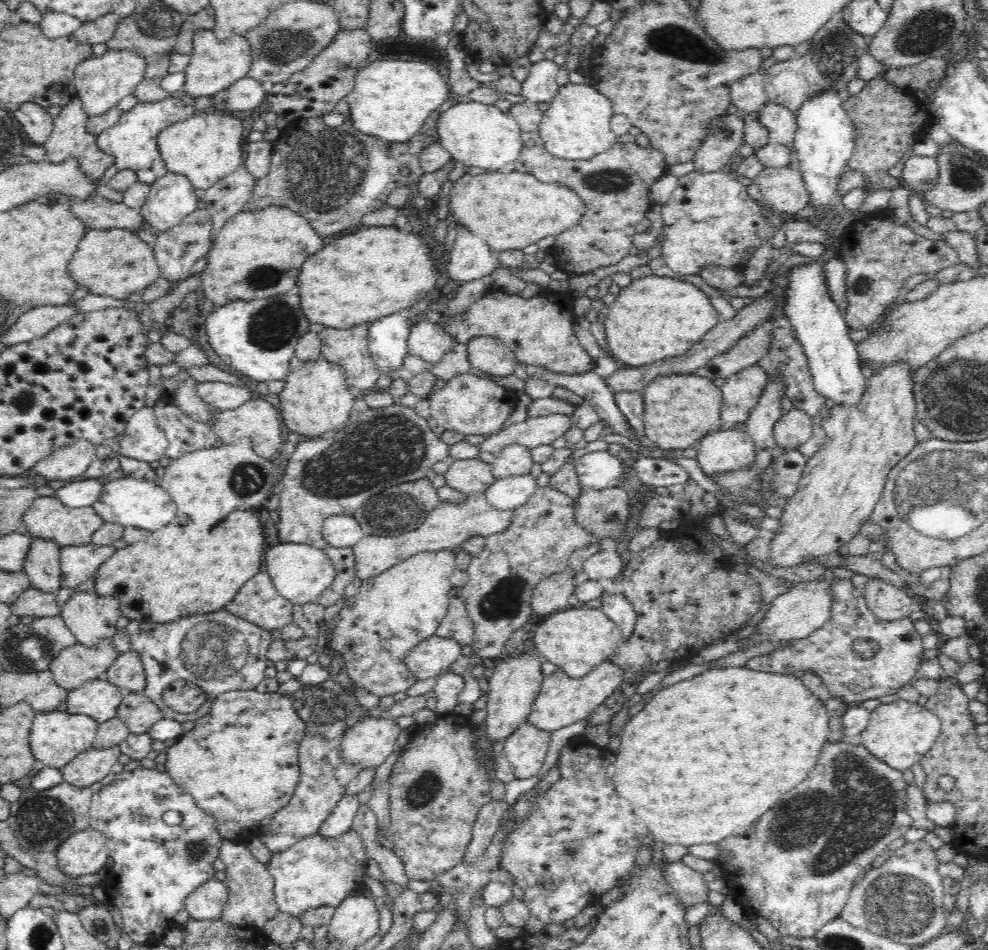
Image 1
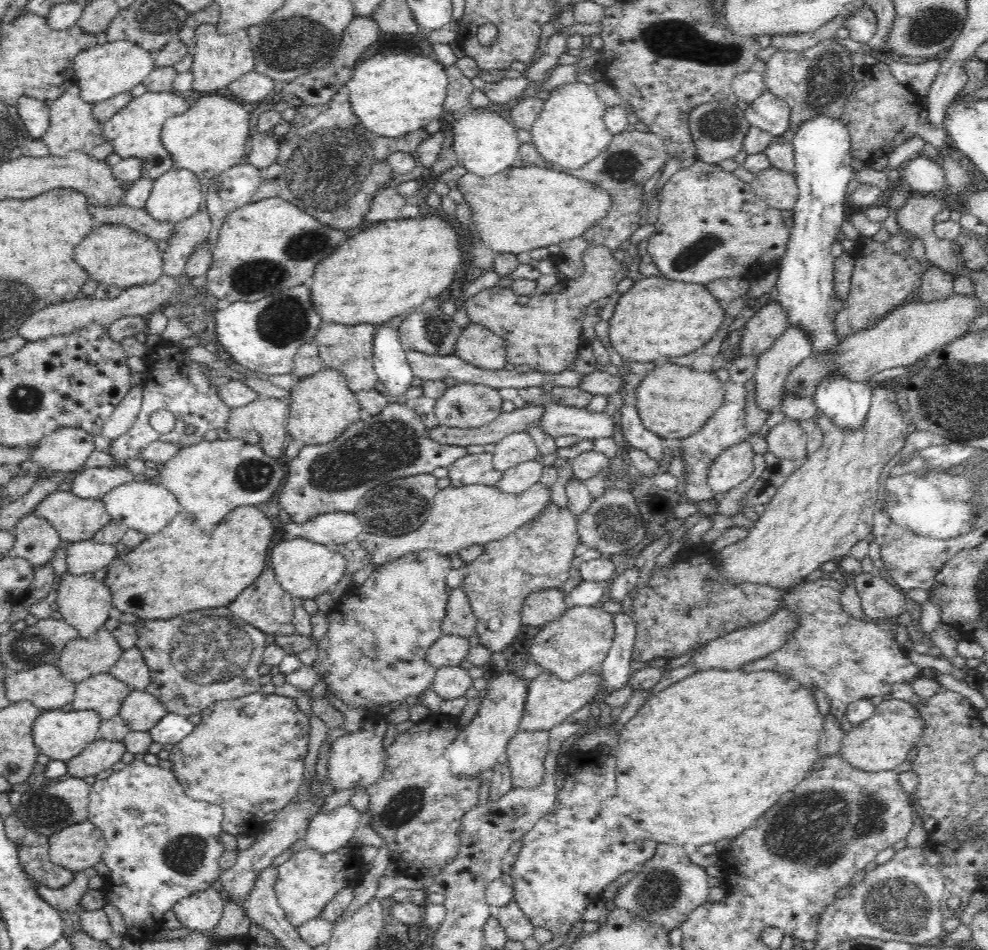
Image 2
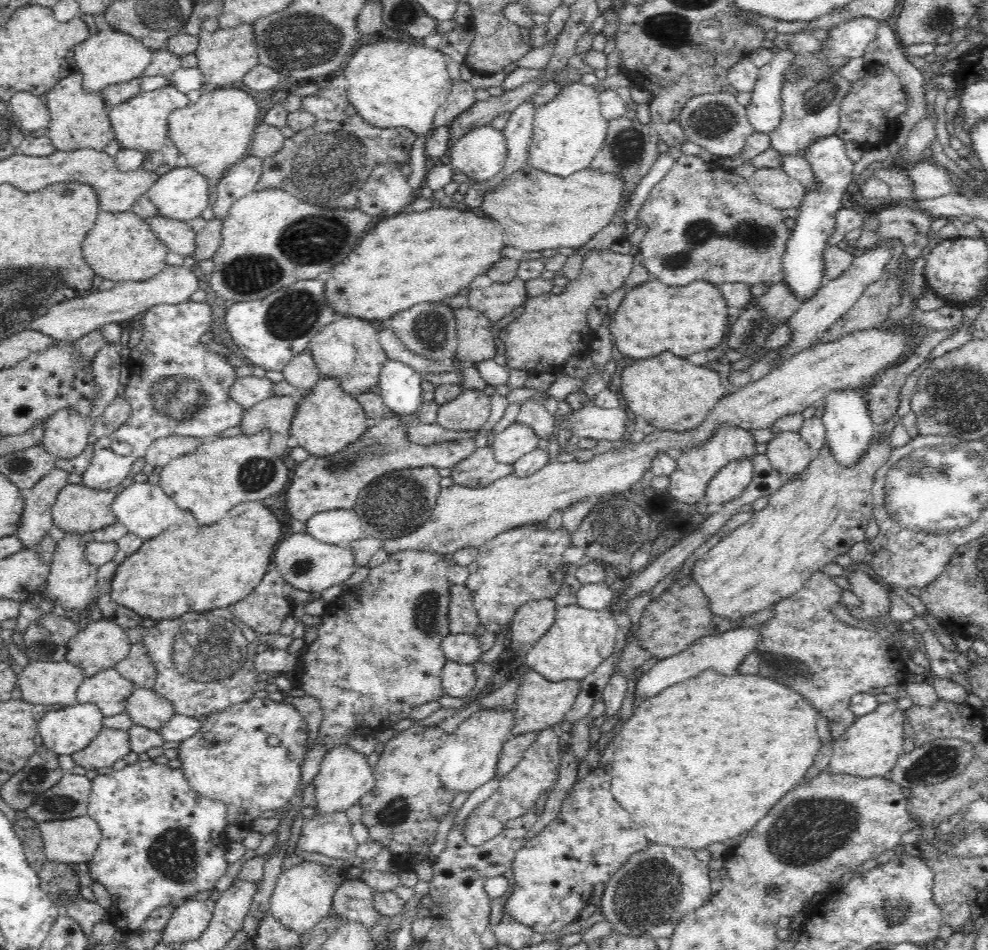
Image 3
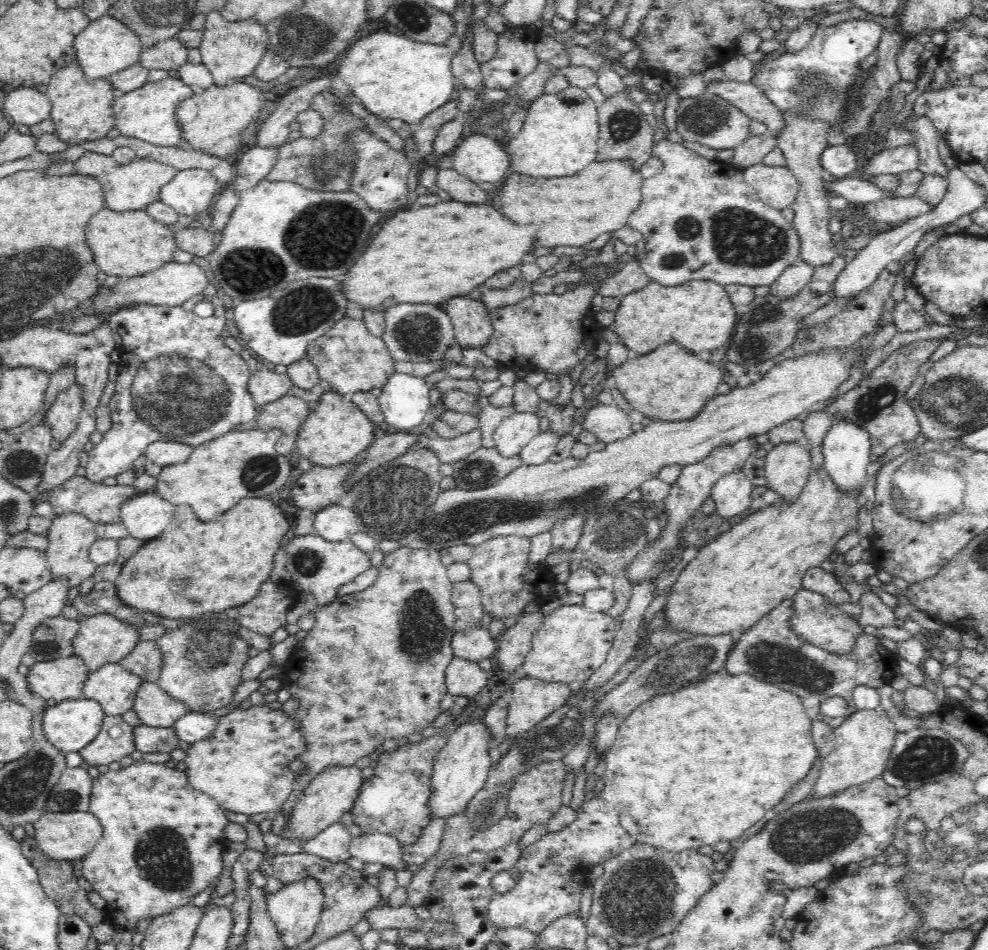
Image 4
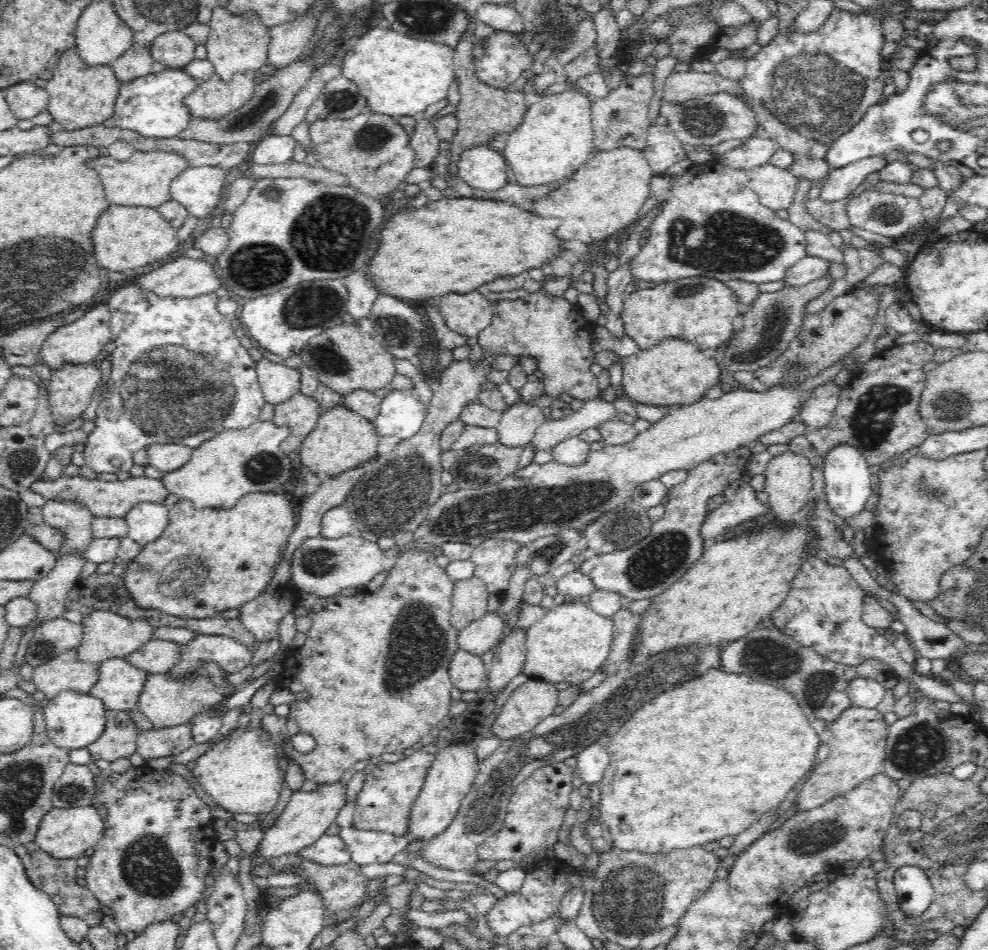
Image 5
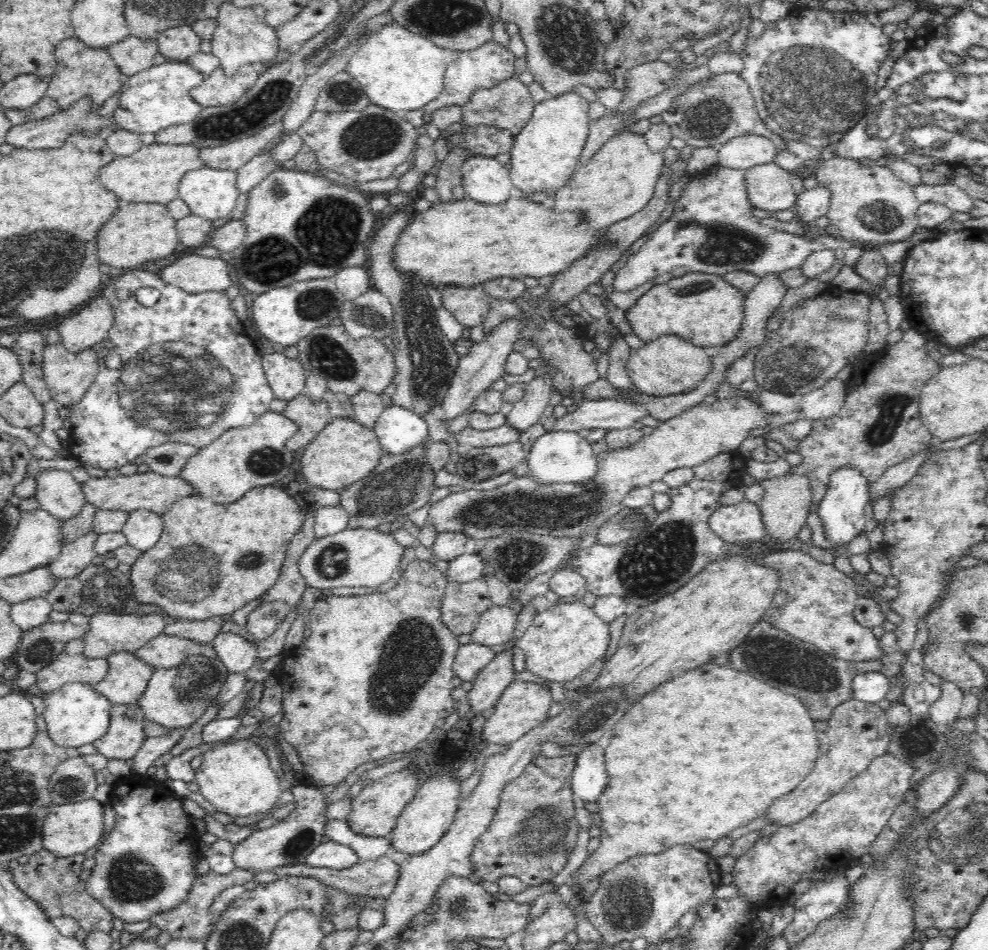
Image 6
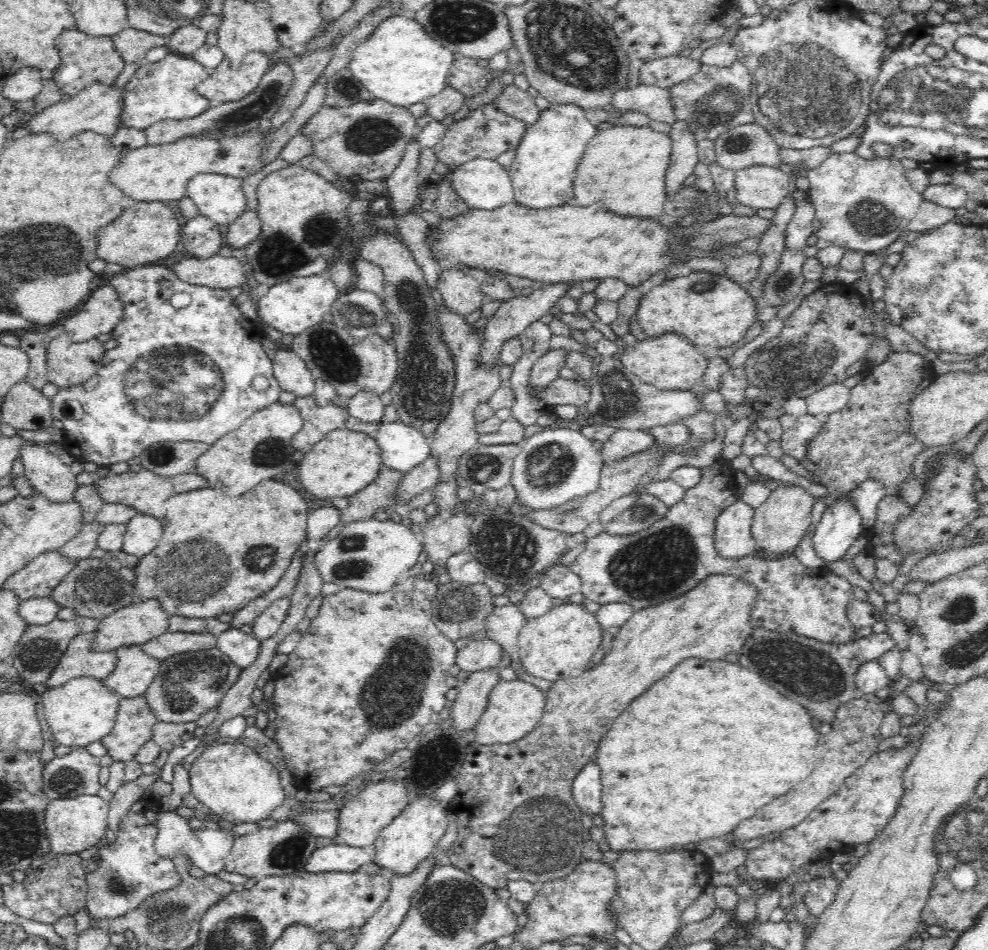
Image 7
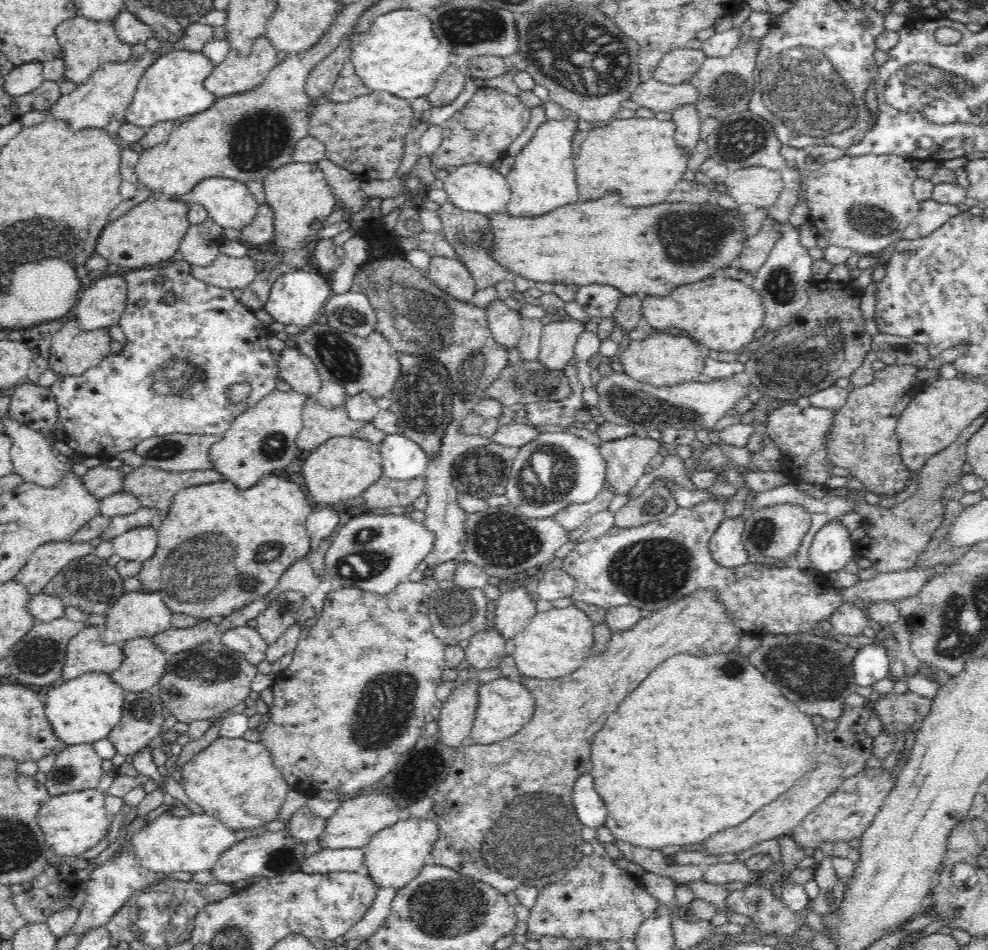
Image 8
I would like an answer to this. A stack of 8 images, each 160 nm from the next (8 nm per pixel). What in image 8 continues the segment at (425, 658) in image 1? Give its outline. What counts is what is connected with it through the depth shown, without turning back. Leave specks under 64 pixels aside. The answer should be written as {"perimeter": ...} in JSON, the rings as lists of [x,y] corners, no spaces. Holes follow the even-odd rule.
{"perimeter":[[[521,581],[521,587],[505,588],[496,600],[494,627],[501,636],[514,639],[537,613],[536,601]]]}

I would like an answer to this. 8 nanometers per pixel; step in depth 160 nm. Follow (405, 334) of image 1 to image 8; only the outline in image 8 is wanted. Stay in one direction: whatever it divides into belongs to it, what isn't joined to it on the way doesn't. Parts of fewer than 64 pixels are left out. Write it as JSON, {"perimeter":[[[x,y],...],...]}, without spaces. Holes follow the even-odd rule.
{"perimeter":[[[387,434],[380,446],[386,478],[409,481],[426,472],[429,460],[425,451],[402,434]]]}

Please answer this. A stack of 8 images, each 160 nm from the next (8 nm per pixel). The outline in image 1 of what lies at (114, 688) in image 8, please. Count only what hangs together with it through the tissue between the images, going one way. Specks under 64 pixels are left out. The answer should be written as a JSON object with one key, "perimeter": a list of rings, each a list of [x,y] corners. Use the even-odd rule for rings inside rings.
{"perimeter":[[[68,712],[38,713],[34,718],[30,731],[30,746],[33,755],[43,762],[44,766],[51,766],[61,770],[77,754],[93,746],[99,723],[94,718],[84,714],[69,714]]]}

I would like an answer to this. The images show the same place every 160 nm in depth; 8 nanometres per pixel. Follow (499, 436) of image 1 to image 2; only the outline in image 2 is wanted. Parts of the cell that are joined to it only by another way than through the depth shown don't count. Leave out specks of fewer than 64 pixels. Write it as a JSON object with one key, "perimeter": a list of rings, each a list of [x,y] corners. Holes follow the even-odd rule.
{"perimeter":[[[561,404],[546,406],[540,418],[544,432],[556,439],[573,434],[580,439],[609,438],[614,434],[614,419],[604,412],[590,412],[586,408],[574,408]]]}

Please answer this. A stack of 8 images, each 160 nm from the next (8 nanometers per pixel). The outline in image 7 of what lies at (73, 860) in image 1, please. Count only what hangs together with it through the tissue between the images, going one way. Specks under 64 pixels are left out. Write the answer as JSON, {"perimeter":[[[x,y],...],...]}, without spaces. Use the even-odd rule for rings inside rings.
{"perimeter":[[[98,795],[52,799],[45,808],[45,825],[50,848],[56,854],[79,854],[90,846],[103,844],[108,828],[109,802]]]}

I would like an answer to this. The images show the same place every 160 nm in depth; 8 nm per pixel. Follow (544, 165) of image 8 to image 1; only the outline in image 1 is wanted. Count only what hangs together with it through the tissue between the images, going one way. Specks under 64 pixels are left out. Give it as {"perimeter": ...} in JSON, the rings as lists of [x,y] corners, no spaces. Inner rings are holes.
{"perimeter":[[[568,81],[558,87],[548,109],[543,112],[538,133],[544,141],[546,150],[554,157],[571,161],[590,159],[617,142],[618,136],[612,132],[610,126],[613,114],[610,100],[593,86]]]}

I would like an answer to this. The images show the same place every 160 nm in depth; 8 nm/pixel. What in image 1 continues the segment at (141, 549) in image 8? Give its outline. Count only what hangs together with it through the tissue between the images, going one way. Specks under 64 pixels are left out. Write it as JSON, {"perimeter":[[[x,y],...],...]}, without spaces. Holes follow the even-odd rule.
{"perimeter":[[[137,478],[113,479],[102,488],[102,494],[93,504],[96,513],[102,517],[103,522],[113,522],[124,526],[133,526],[142,530],[158,530],[170,524],[176,516],[178,506],[174,506],[170,494],[166,494],[158,482],[146,481]]]}

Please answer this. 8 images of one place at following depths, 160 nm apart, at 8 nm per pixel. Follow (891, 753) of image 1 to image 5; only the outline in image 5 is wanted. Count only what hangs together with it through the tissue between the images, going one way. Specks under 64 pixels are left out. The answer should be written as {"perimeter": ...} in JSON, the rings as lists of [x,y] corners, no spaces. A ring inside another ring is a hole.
{"perimeter":[[[851,706],[830,723],[830,730],[832,731],[832,738],[828,742],[830,756],[822,761],[818,770],[814,770],[814,774],[810,774],[810,778],[802,784],[800,792],[794,796],[795,813],[812,810],[814,806],[822,806],[822,803],[852,791],[858,784],[873,778],[882,769],[889,731],[884,712]]]}

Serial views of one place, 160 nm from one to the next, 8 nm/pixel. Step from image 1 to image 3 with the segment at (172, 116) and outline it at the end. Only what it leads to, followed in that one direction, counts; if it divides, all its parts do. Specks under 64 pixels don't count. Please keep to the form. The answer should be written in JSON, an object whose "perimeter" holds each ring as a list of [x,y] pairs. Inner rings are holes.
{"perimeter":[[[167,84],[152,91],[142,91],[130,100],[121,102],[109,109],[110,122],[114,129],[115,139],[121,148],[134,148],[144,154],[145,168],[160,176],[176,169],[179,150],[170,135],[168,135],[168,118],[176,109],[189,105],[186,94],[180,92],[174,85]]]}

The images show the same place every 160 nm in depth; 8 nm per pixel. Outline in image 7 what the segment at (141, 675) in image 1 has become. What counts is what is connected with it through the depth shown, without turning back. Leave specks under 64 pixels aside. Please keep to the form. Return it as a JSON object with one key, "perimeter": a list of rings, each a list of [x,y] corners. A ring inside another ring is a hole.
{"perimeter":[[[170,632],[150,639],[141,646],[141,650],[150,657],[162,662],[176,654],[194,652],[194,650],[210,650],[217,647],[217,637],[200,632]]]}

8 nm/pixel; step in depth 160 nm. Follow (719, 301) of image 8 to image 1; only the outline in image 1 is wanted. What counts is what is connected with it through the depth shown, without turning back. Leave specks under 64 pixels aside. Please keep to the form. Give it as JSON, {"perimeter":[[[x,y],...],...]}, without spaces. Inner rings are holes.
{"perimeter":[[[660,268],[652,275],[634,279],[622,292],[616,298],[609,298],[604,322],[606,346],[614,359],[622,360],[631,367],[641,367],[684,354],[720,322],[718,312],[702,290],[691,282],[674,278]]]}

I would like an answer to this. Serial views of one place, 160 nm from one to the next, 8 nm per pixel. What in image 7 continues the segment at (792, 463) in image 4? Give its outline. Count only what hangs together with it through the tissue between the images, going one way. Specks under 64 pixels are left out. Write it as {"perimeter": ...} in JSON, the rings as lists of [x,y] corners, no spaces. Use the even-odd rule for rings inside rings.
{"perimeter":[[[787,485],[771,491],[768,500],[754,508],[752,536],[756,541],[757,553],[771,556],[772,554],[791,554],[802,542],[808,526],[812,522],[812,509],[817,500],[803,487]]]}

